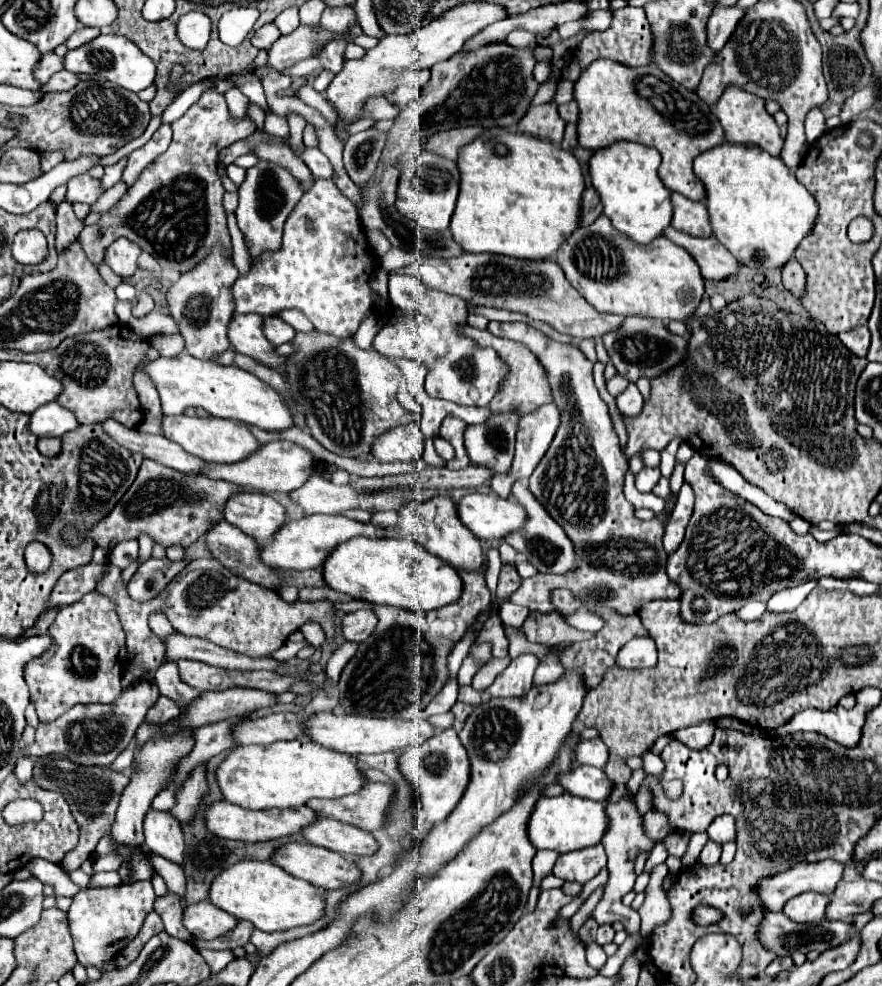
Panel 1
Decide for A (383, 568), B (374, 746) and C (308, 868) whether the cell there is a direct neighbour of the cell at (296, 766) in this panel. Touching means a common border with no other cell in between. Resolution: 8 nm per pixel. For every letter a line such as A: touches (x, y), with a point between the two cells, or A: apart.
A: apart
B: touches (325, 746)
C: apart

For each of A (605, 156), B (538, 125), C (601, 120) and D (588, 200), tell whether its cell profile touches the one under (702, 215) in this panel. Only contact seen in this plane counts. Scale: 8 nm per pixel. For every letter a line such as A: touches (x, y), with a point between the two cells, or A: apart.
A: touches (672, 208)
B: apart
C: touches (687, 197)
D: apart

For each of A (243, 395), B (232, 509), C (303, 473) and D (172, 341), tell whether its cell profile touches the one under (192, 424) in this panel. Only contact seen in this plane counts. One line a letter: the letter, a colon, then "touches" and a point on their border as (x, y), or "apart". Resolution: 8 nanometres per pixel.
A: touches (228, 419)
B: apart
C: touches (236, 462)
D: apart

